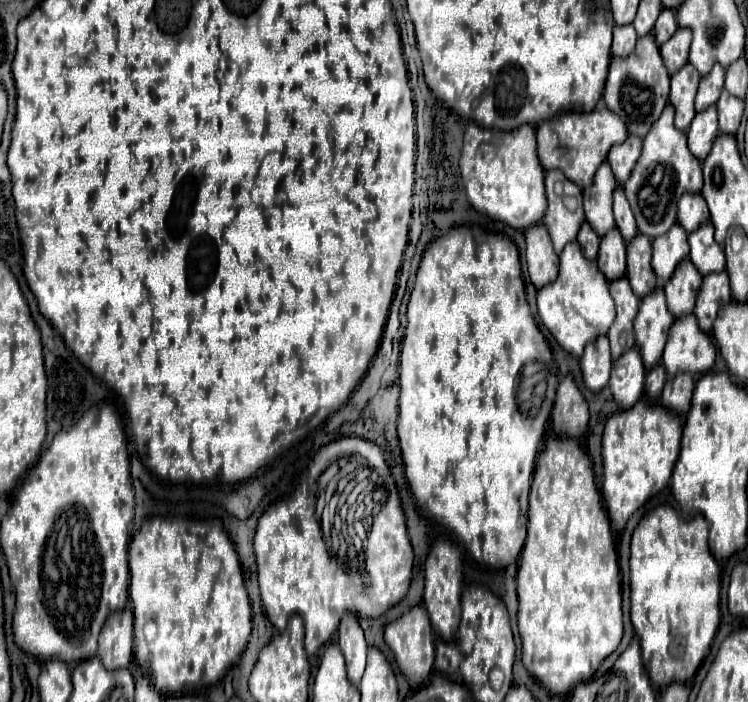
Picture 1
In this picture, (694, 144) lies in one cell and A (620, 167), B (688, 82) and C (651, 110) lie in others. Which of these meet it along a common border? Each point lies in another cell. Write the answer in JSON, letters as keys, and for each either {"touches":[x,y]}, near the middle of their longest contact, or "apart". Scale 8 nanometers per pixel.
{"A":"apart","B":{"touches":[691,120]},"C":"apart"}

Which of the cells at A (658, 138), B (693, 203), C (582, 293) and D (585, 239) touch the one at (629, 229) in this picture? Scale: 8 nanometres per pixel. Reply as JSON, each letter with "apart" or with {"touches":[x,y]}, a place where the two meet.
{"A":{"touches":[630,207]},"B":"apart","C":"apart","D":"apart"}

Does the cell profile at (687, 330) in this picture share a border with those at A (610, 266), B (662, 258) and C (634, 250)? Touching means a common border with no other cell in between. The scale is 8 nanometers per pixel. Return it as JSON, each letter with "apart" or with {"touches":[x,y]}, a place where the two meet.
{"A":"apart","B":"apart","C":"apart"}

